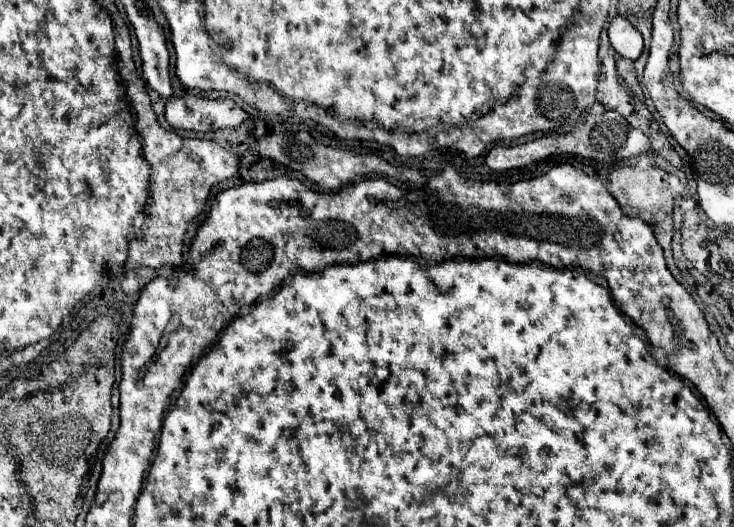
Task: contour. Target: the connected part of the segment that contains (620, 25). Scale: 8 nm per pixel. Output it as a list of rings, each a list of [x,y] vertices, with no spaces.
[[[616,16],[608,28],[608,36],[612,42],[612,48],[628,58],[636,60],[642,54],[642,34],[622,16]]]

